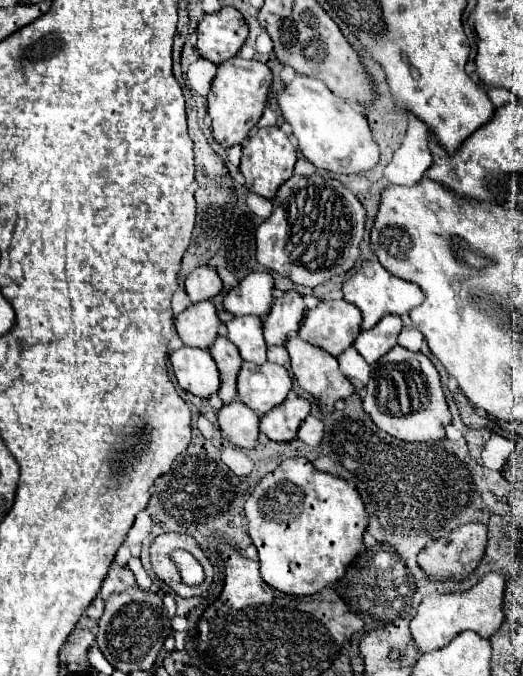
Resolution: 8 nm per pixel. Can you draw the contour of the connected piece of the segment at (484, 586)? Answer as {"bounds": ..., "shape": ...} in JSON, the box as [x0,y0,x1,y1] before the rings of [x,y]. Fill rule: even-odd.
{"bounds":[410,573,506,653],"shape":[[[486,573],[478,585],[474,585],[464,593],[428,595],[420,603],[416,617],[410,621],[412,641],[416,643],[420,653],[430,653],[446,647],[462,631],[474,631],[480,637],[490,639],[504,619],[504,589],[506,581],[500,573]]]}

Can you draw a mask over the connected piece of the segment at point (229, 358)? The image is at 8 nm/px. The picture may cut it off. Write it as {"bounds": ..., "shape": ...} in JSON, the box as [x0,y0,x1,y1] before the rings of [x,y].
{"bounds":[210,337,242,403],"shape":[[[218,337],[214,347],[210,347],[210,353],[218,365],[220,379],[222,379],[218,397],[224,403],[230,403],[236,399],[236,377],[238,377],[238,371],[242,365],[242,357],[240,357],[238,349],[234,347],[234,343],[230,343],[226,337]]]}

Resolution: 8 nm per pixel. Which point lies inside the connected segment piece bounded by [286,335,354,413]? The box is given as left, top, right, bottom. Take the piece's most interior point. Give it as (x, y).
(317, 372)

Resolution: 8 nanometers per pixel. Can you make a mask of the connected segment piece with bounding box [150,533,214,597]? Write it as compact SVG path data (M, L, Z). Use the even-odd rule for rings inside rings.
M164 533L160 537L154 539L152 547L150 547L150 555L152 555L152 567L156 571L156 575L170 587L172 593L180 595L180 597L194 597L194 595L202 595L210 583L212 583L212 565L210 561L206 559L204 551L200 549L200 545L194 541L194 537L190 535L180 535L180 533ZM174 549L188 549L196 559L198 563L204 567L204 583L202 585L196 585L196 587L190 587L186 585L182 579L180 579L180 573L176 569L176 565L172 563L170 559L170 553Z

